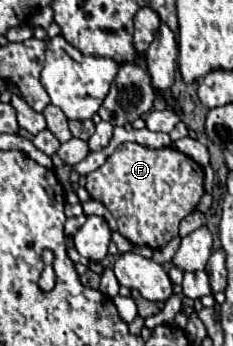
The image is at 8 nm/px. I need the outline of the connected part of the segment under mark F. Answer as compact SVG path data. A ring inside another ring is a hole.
M120 144L106 162L86 178L90 198L106 206L116 220L116 230L134 246L148 248L166 246L178 234L180 220L196 210L204 194L202 166L172 146L152 150L142 144Z

